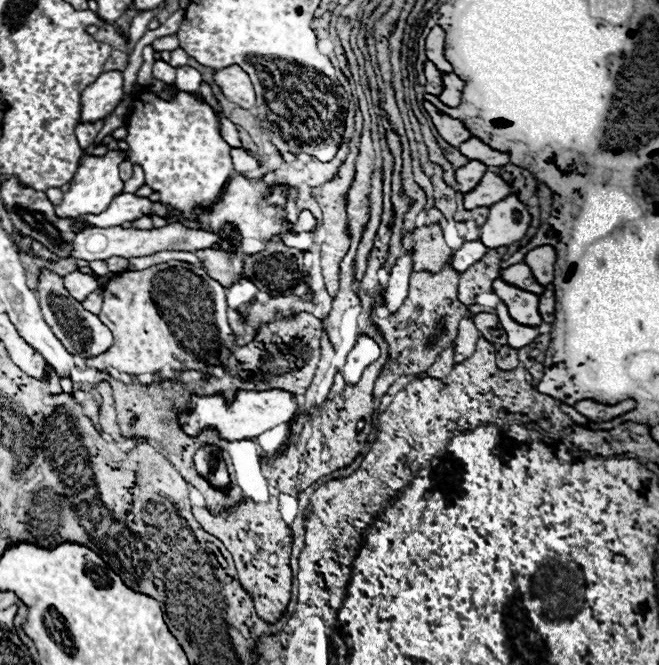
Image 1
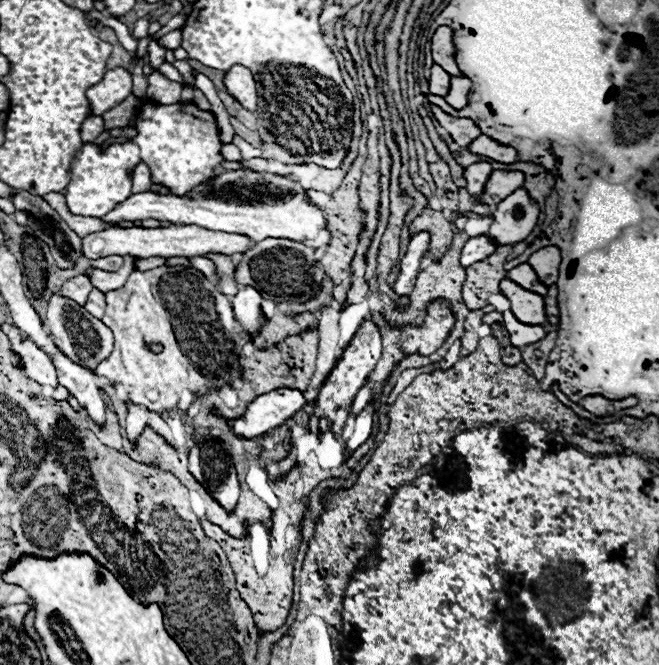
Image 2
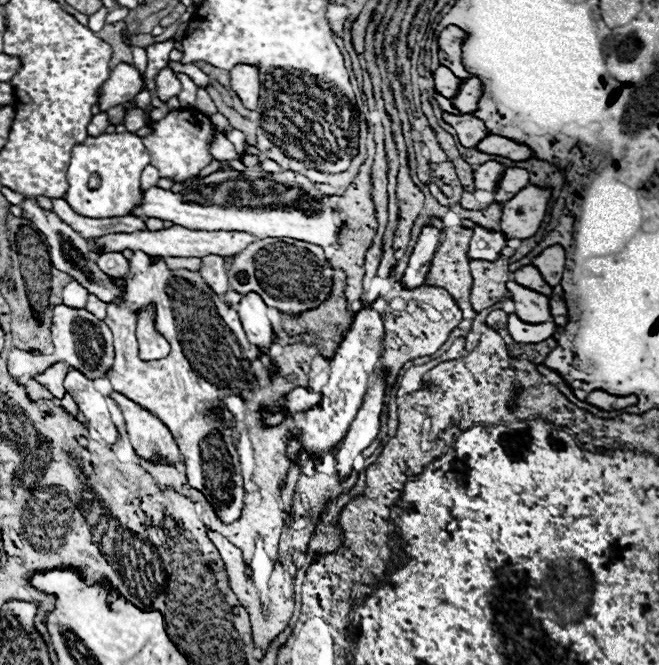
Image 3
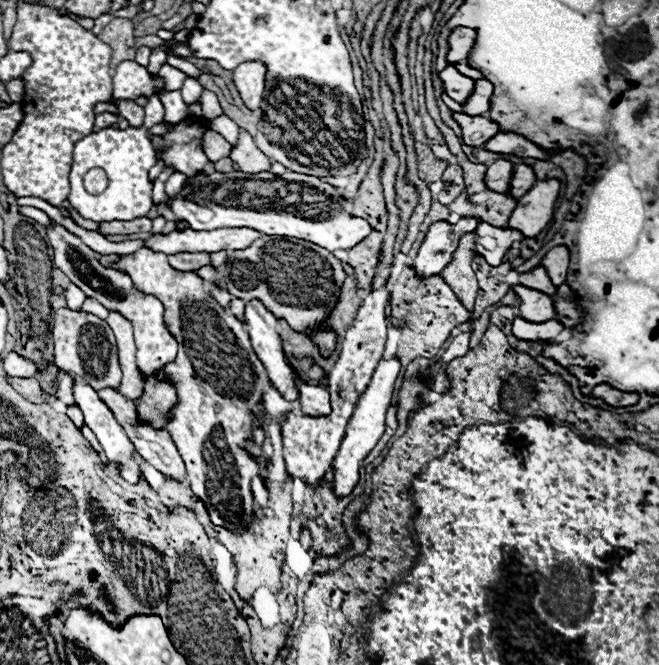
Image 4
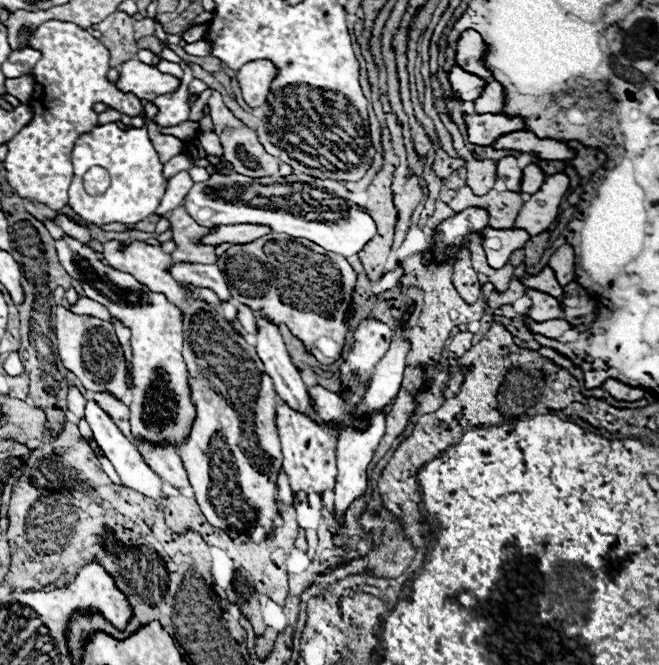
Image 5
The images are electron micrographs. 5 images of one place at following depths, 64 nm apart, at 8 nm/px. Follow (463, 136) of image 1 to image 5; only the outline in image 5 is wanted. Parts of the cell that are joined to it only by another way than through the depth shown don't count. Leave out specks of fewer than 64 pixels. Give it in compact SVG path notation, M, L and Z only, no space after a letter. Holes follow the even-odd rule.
M464 114L464 122L468 130L468 142L478 146L490 146L496 136L524 128L522 118L506 118L502 114Z

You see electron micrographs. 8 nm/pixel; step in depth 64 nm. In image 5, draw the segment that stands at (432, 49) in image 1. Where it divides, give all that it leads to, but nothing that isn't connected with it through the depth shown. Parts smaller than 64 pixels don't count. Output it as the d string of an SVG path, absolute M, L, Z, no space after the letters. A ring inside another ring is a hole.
M464 30L458 38L458 50L456 50L456 66L460 66L462 70L480 76L482 80L492 80L492 74L484 68L482 60L482 52L484 52L484 42L482 36L476 30Z

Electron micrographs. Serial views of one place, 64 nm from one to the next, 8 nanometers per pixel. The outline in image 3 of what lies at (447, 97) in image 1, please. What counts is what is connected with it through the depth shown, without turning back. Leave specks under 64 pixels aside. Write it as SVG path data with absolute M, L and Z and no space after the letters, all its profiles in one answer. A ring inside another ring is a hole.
M468 78L460 84L456 96L452 96L452 104L464 114L464 112L472 112L476 110L476 102L478 98L482 96L482 88L480 88L480 82L476 78Z

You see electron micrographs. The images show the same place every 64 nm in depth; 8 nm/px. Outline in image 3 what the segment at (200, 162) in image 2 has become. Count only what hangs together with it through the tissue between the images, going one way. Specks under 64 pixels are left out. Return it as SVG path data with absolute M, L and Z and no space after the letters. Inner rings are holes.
M184 108L180 112L172 110L162 120L154 122L150 128L152 134L144 136L142 144L150 154L150 164L158 168L160 178L172 178L174 184L182 184L186 180L198 178L200 170L214 160L210 154L210 144L216 130L206 114L194 108Z

